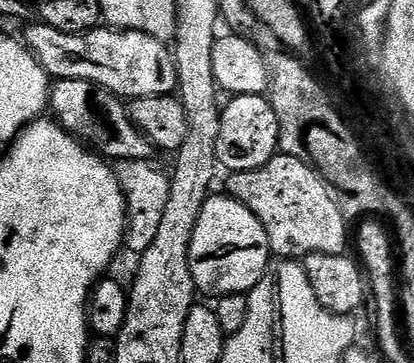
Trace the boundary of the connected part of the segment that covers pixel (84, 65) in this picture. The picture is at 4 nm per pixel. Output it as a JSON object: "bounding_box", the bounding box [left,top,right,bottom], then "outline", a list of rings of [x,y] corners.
{"bounding_box":[22,23,180,99],"outline":[[[43,23],[35,24],[22,33],[22,40],[48,72],[49,78],[62,81],[86,79],[117,93],[121,99],[166,97],[177,92],[180,75],[176,54],[169,42],[133,29],[97,27],[88,33],[70,35],[54,31],[54,27]]]}

